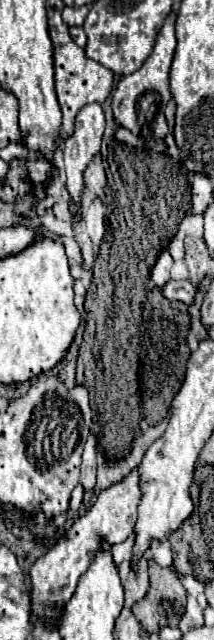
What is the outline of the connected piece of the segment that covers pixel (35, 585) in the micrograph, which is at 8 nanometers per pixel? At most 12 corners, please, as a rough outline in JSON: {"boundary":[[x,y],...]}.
{"boundary":[[136,470],[102,490],[30,570],[32,612],[54,618],[104,540],[132,534]]}

